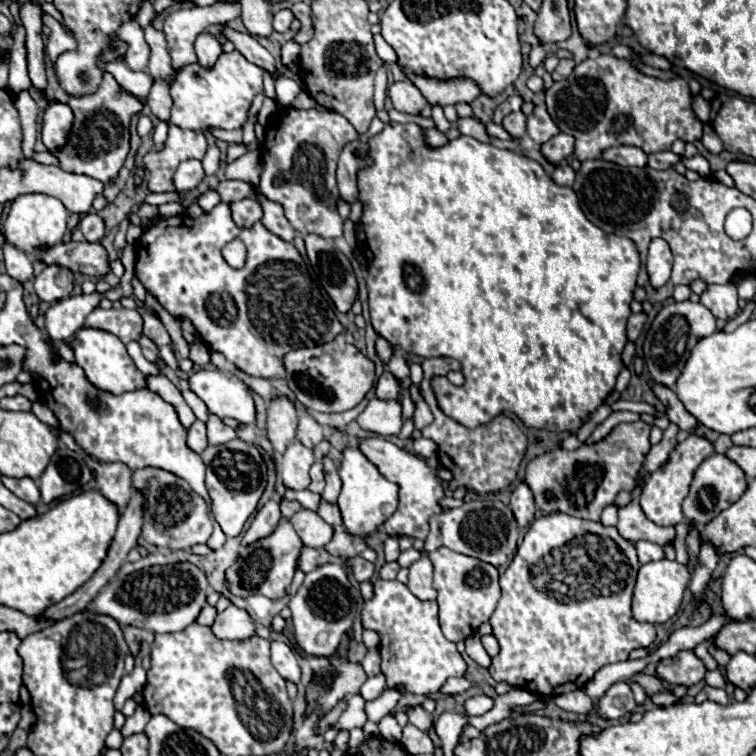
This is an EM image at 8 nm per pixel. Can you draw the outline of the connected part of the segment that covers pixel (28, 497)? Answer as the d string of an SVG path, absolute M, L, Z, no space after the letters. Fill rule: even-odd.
M4 476L2 478L2 484L18 498L22 498L24 502L28 504L38 504L40 502L40 490L38 486L34 484L34 480L30 478L8 478Z

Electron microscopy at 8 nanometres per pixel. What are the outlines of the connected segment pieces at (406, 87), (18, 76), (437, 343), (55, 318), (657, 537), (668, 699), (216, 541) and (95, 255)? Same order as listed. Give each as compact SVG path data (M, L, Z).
M410 80L394 82L388 88L388 96L392 98L394 108L398 112L404 112L404 114L420 114L426 106L424 96L420 94L420 90Z
M18 26L14 32L14 46L10 52L10 80L8 92L18 96L22 90L30 90L30 78L26 70L26 48L24 48L24 26Z
M392 122L392 124L386 124L386 128L384 128L380 134L376 134L374 138L370 138L368 144L370 144L370 148L372 148L372 150L370 150L370 156L374 158L374 166L372 166L372 168L366 168L366 170L360 170L360 174L358 174L360 200L366 204L366 206L364 206L364 214L362 214L360 222L358 222L358 246L360 246L362 254L364 254L366 260L368 260L366 284L368 284L370 316L372 316L372 326L374 326L374 330L376 330L382 338L386 338L390 344L402 348L404 352L412 352L412 354L422 356L422 358L450 356L450 358L460 360L460 364L462 364L462 374L464 374L464 378L466 378L464 386L454 386L452 382L448 382L446 376L434 376L434 380L432 380L432 390L434 390L434 394L436 394L436 400L438 400L438 404L440 404L440 410L442 410L446 416L450 416L452 420L460 422L462 426L476 428L476 426L480 426L480 424L488 424L488 422L494 420L500 412L506 410L506 412L516 414L516 416L518 416L526 426L530 426L530 428L538 428L538 430L542 428L542 430L550 430L550 432L572 432L572 434L576 434L576 430L584 424L584 420L586 420L592 412L596 412L596 408L598 408L600 404L604 404L606 396L614 390L616 376L618 376L618 372L620 372L622 366L624 366L624 364L622 364L622 350L624 350L624 346L626 346L626 342L628 342L628 338L626 338L626 324L628 324L628 316L632 314L632 312L630 312L630 302L632 302L632 294L634 294L636 278L638 278L638 270L640 270L640 256L638 256L636 244L634 244L630 238L616 236L616 234L606 234L604 230L600 230L598 226L594 226L594 224L584 216L584 212L580 210L580 204L578 204L578 198L576 198L574 190L568 188L568 186L558 186L558 184L554 184L554 180L542 170L542 166L540 166L538 162L534 162L534 160L530 160L530 158L526 158L526 156L522 156L522 154L516 154L516 152L510 152L510 150L500 150L500 148L496 148L496 146L492 146L492 144L482 144L482 142L478 142L476 138L470 138L470 136L460 136L460 138L448 142L448 144L442 146L442 148L430 148L430 146L424 142L424 138L422 138L422 128L420 128L418 124L394 124L394 122Z
M128 244L124 250L122 250L122 256L120 256L120 262L124 264L126 268L126 274L122 276L120 284L118 284L118 290L110 290L106 294L100 294L100 292L94 292L94 294L80 294L80 296L70 296L70 298L64 298L60 302L54 302L48 312L46 312L46 330L48 330L48 336L52 340L68 340L70 336L74 336L74 332L78 328L82 328L86 316L98 306L98 302L102 298L110 298L112 302L114 300L120 300L122 296L132 296L132 286L130 286L130 272L132 272L132 264L136 264L136 254L134 254L134 246Z
M642 484L632 492L632 502L624 508L618 510L618 532L622 538L630 540L630 542L638 542L638 540L650 540L650 542L656 542L656 544L666 544L666 542L672 542L676 532L672 526L664 528L664 526L658 526L654 522L650 522L640 504L638 504L638 496L640 496L640 488Z
M662 690L662 692L652 694L650 700L652 700L656 706L672 706L672 704L678 702L678 698L676 698L672 692L668 692L668 690Z
M214 524L214 532L212 532L210 540L206 542L206 546L208 546L210 550L218 550L218 548L222 548L222 544L224 544L224 542L226 542L224 532L220 530L220 526L218 526L218 524Z
M68 242L68 244L56 244L52 248L46 248L44 252L36 254L44 264L60 264L70 268L72 272L82 272L88 276L102 276L108 268L108 256L100 242Z

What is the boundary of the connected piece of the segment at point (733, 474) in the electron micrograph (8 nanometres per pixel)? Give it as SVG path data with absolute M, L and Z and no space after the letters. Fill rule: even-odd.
M712 454L694 472L690 492L682 502L682 512L694 524L704 526L712 518L716 518L722 510L726 510L730 504L734 504L744 494L746 488L748 488L748 482L742 468L738 468L738 464L734 464L726 454Z

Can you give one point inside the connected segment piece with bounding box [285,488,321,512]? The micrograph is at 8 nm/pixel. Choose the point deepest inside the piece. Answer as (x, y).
(308, 500)

